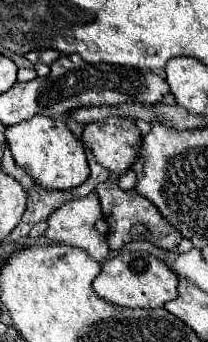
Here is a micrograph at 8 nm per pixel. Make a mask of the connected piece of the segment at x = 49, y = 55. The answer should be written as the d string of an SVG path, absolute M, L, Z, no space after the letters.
M43 49L43 51L31 51L25 55L25 59L29 59L31 63L45 63L45 65L51 65L61 53L55 51L55 49Z

